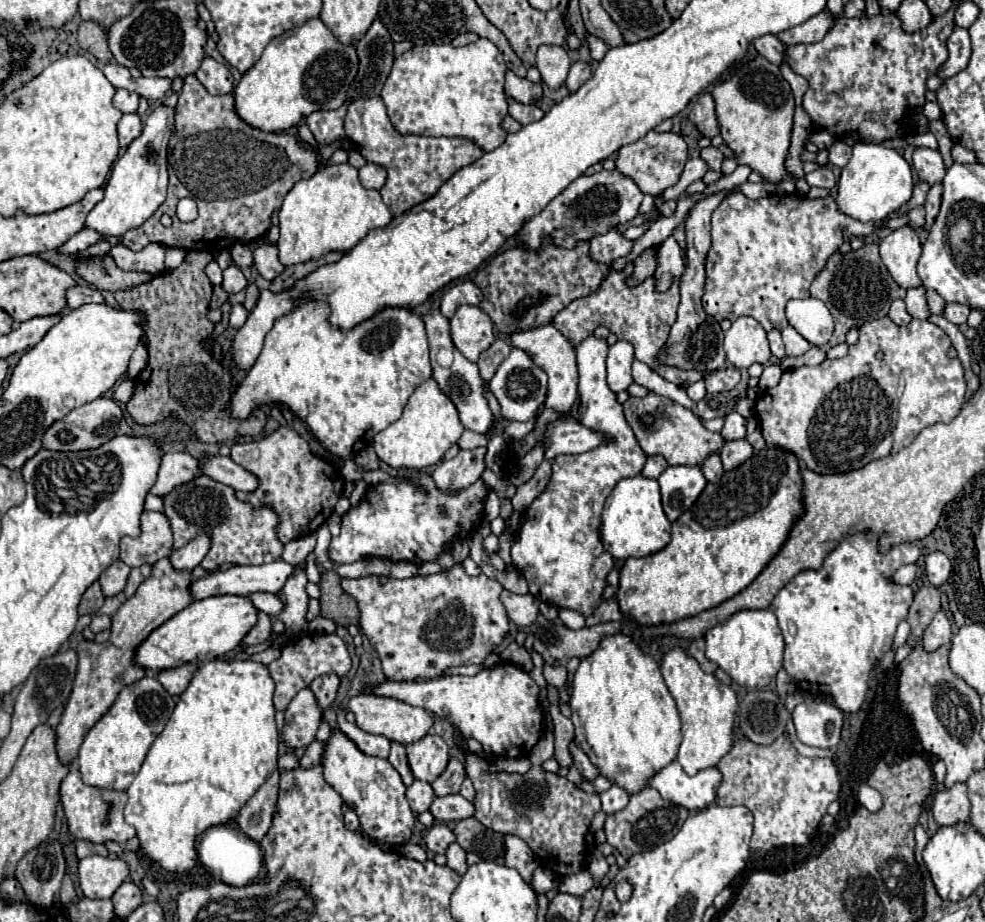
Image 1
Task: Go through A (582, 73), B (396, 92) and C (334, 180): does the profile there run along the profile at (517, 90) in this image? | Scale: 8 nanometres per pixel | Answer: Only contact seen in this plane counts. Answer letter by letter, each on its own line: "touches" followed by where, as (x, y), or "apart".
A: apart
B: touches (504, 84)
C: apart

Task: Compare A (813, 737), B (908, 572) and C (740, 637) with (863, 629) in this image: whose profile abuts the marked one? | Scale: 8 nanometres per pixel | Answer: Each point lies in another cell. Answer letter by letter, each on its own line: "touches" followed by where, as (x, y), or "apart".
A: touches (834, 704)
B: touches (896, 571)
C: touches (781, 633)

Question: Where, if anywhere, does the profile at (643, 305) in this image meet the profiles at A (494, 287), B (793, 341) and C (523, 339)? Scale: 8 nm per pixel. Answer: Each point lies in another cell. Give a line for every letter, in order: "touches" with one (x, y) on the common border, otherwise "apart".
A: touches (581, 297)
B: apart
C: touches (564, 335)

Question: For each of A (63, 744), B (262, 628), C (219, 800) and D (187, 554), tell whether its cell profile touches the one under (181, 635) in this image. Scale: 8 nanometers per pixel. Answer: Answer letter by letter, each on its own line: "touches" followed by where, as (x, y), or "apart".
A: touches (150, 634)
B: touches (251, 628)
C: touches (211, 659)
D: apart

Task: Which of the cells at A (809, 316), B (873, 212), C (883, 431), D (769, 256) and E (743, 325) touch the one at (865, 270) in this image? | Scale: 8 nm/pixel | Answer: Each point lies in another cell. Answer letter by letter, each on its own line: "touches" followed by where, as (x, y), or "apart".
A: touches (830, 314)
B: apart
C: touches (872, 320)
D: touches (819, 272)
E: apart

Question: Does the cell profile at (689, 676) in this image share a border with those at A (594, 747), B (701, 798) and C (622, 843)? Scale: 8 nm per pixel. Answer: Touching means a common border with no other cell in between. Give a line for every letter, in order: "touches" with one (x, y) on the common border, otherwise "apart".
A: touches (676, 707)
B: touches (693, 774)
C: apart

